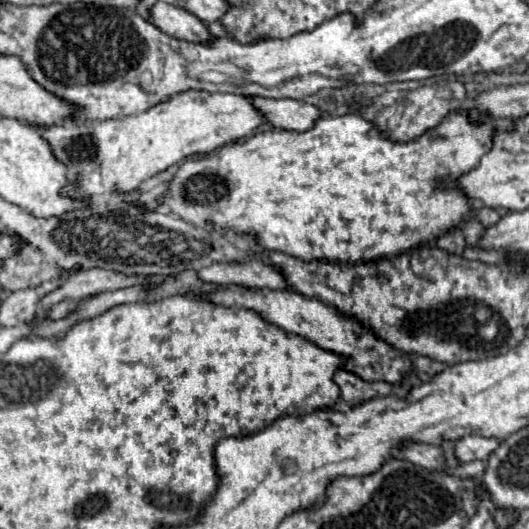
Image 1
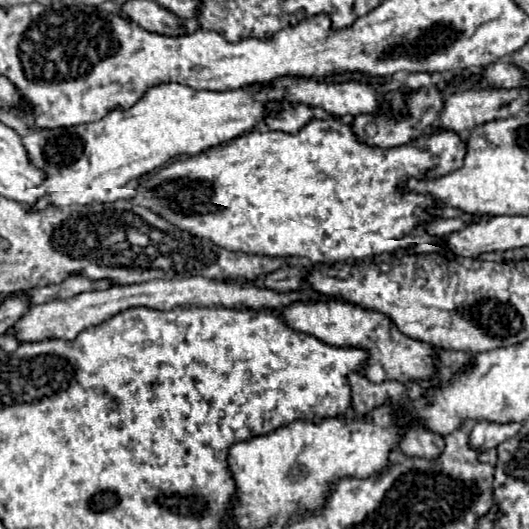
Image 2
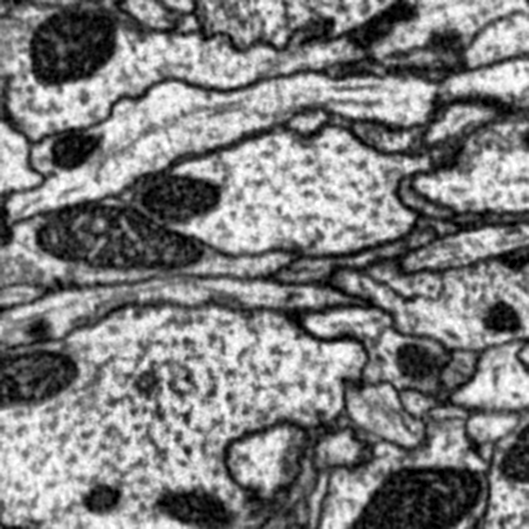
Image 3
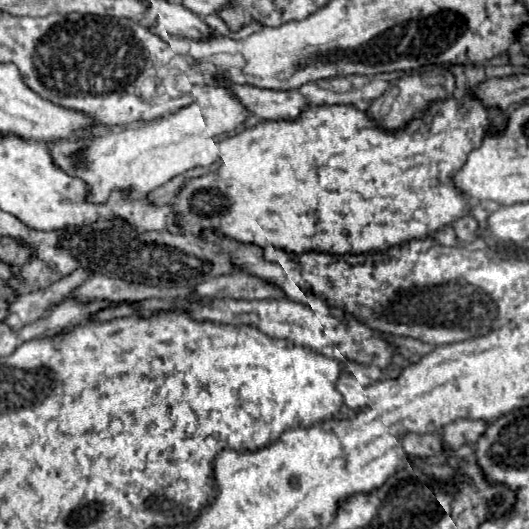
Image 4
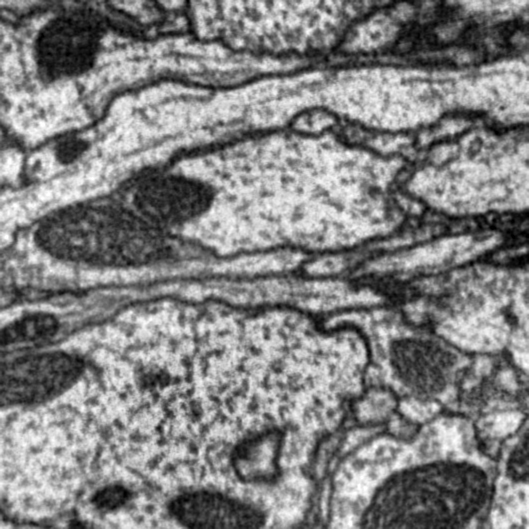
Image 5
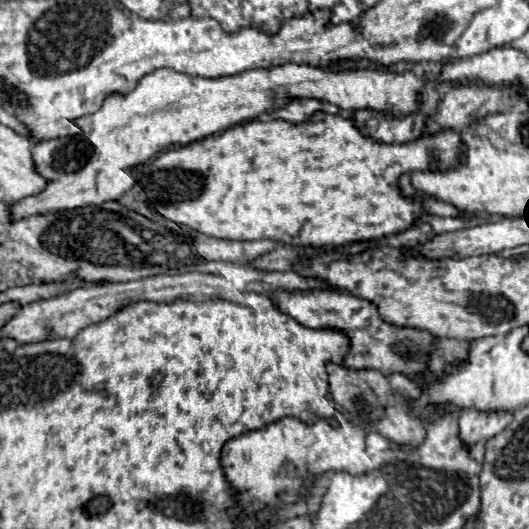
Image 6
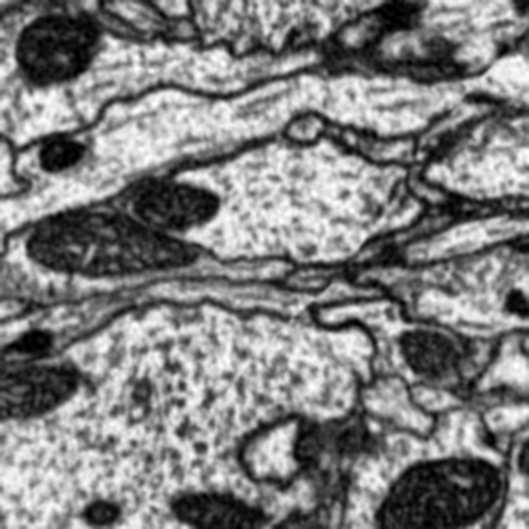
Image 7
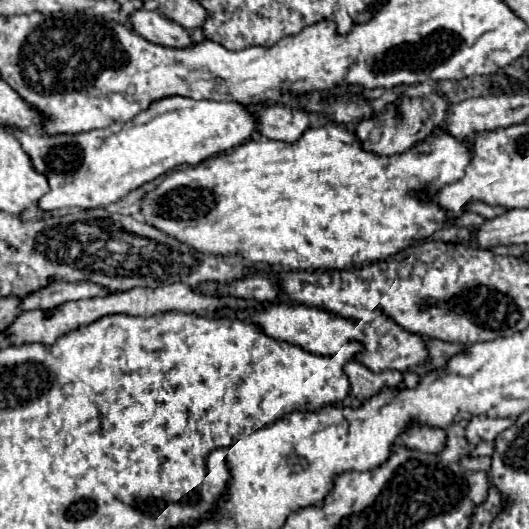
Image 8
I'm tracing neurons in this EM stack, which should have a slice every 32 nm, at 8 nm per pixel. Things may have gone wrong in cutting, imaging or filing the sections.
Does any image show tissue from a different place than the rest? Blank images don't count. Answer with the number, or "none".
none

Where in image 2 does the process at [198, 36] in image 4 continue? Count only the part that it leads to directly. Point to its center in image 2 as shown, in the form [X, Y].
[145, 13]

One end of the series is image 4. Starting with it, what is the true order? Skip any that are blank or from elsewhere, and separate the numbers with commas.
4, 1, 8, 2, 6, 3, 7, 5

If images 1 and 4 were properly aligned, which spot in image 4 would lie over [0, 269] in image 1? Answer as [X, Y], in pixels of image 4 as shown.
[1, 276]

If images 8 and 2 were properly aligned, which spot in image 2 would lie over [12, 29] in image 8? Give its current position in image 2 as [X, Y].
[11, 20]

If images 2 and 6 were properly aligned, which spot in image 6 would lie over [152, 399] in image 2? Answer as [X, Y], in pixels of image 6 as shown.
[150, 396]

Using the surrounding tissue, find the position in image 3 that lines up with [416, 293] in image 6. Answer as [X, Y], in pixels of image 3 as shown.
[422, 303]

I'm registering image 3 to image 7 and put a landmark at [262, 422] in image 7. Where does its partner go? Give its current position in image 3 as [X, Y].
[250, 430]

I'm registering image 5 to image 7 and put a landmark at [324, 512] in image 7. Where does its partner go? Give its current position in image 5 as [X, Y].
[305, 521]

